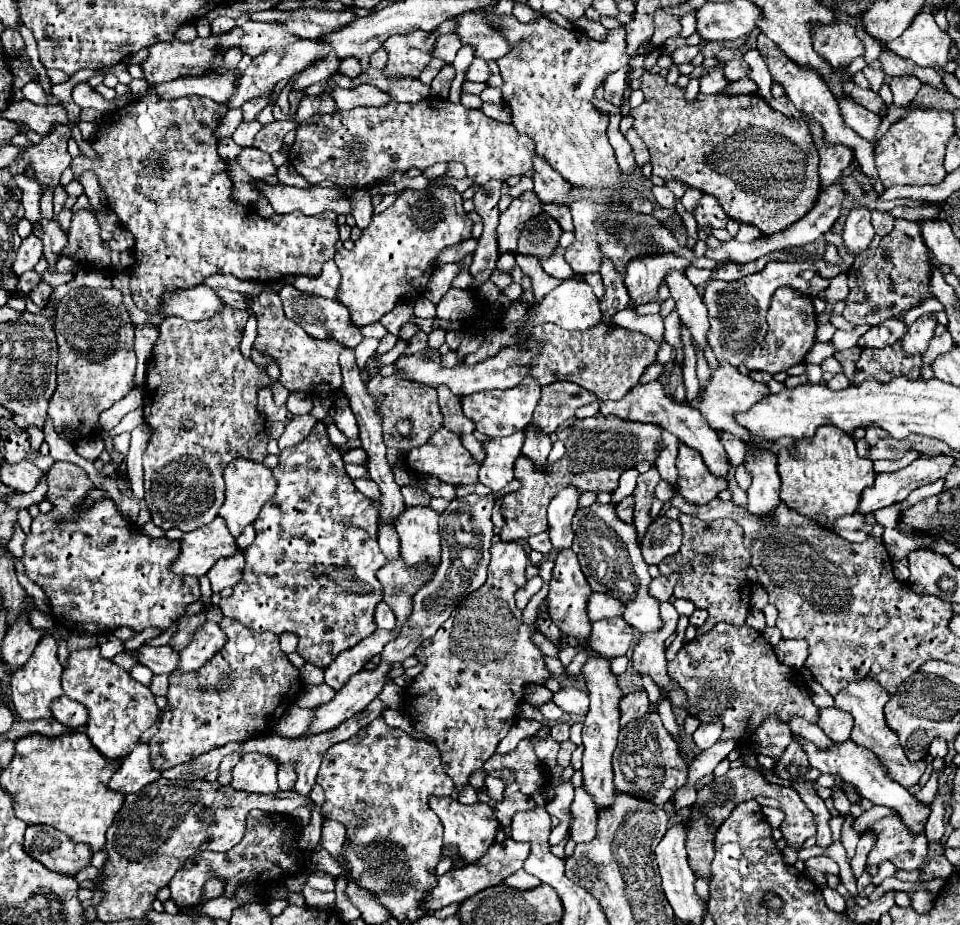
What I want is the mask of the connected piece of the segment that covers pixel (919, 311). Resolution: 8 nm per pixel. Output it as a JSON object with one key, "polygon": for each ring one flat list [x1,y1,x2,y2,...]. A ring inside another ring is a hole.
{"polygon":[[935,297,929,298,908,311,907,315,902,318,902,321,909,327,921,315,943,310,943,305]]}

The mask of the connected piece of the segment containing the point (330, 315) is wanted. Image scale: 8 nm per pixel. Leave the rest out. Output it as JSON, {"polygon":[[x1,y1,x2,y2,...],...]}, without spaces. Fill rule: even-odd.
{"polygon":[[285,285,279,291,279,297,283,301,285,315,289,319,293,319,297,325,301,325,311,337,315,337,315,339,335,339,335,341,339,341,339,343,343,343,347,347,355,347,363,339,361,333,359,333,359,329,351,325,347,307,341,301,309,295,309,293,303,293,303,291,295,289,293,285]]}

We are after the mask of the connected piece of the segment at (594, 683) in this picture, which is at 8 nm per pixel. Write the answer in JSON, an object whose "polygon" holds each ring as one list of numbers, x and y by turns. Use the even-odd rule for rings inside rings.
{"polygon":[[589,655,583,669,581,669,587,691,591,697,591,709,583,721,583,787,593,795,595,805,599,809,613,803,615,785,613,785,613,769,611,769,611,755,617,745,619,737,619,701,623,699,623,691,617,683,617,675,611,671,611,661,605,657]]}

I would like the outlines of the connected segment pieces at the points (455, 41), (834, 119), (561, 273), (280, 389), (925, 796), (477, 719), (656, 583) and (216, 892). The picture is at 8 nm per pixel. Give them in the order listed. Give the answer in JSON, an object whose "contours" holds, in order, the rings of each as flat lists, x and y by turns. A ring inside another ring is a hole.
{"contours":[[[447,33,447,35,441,35,435,43,435,51,433,51,433,57,439,57,447,63,451,63,455,59,455,53,461,49,461,37,457,33]],[[759,33,759,37,757,37,757,49,759,49,761,57,763,57,765,63,767,63,773,81,779,83,779,85,783,85,785,95,791,99,791,103,793,103,805,117,815,119,815,121,821,123,827,141,831,141,831,143,841,143,841,145,851,147,851,151,855,153,855,159,859,161,861,171,863,171,869,179,877,181,877,179,879,179,879,173,877,173,877,169,875,169,875,145,873,145,871,141,863,139,863,137,857,135,851,127,845,125,843,115,841,115,841,111,839,111,839,103,837,103,837,99,833,97,833,93,829,91,829,87,825,85,825,81,823,81,813,69,803,69,803,67,795,65,795,63,793,63,767,35,763,35,763,33]],[[559,251,553,257,540,259,543,270,555,278,565,280,576,276,566,261,559,261]],[[270,382,267,386,272,390,273,401,275,401,279,407,285,407,287,397,289,397,289,391,287,391,280,382]],[[933,771,931,779,921,787,921,791,917,791,917,793,915,793,915,797,919,797,919,801,921,801,921,803,929,805,929,803,933,801,935,793,937,793,937,775,935,775,935,771]],[[497,541,497,543,493,543,493,545,491,545,489,575,487,575,485,585,481,585,475,593,467,595,467,597,463,599,463,603,455,609,455,613,451,613,451,617,437,629,437,633,435,633,431,639,423,641,423,643,419,645,419,649,415,651,415,657,419,659,419,663,425,665,425,669,413,679,411,685,405,687,403,705,407,705,405,709,407,709,407,715,409,715,409,719,411,719,413,729,425,733,425,735,433,741,433,745,439,749,441,761,443,761,443,769,445,769,445,773,453,779,453,783,455,783,457,789,461,789,461,787,467,783,467,777,471,775,471,771,483,767,483,763,495,753,497,743,499,743,499,741,509,733,509,729,515,725,515,717,517,717,517,713,519,713,519,705,521,705,523,695,525,695,525,685,527,685,527,683,545,683,547,679,553,677,553,673,551,673,551,671,547,669,547,665,545,665,545,655,543,655,543,651,541,651,539,645,535,645,535,641,533,641,533,635,535,635,535,633,541,633,541,631,539,631,539,625,537,625,537,619,535,619,535,623,531,623,531,625,523,623,523,611,515,605,515,593,517,593,517,589,521,589,521,587,527,583,525,567,527,567,527,553,525,553,523,545,519,545,517,541]],[[669,573,669,575,659,575,649,583,649,593,657,599,657,601,669,601,673,595,675,585,679,583,679,575,677,573]],[[213,879,213,881,209,881,209,883,205,885,205,893,203,893,203,901,201,901,201,903,209,901,209,899,213,899,213,897,219,897,221,893,223,893,223,883,221,883,219,879]]]}

